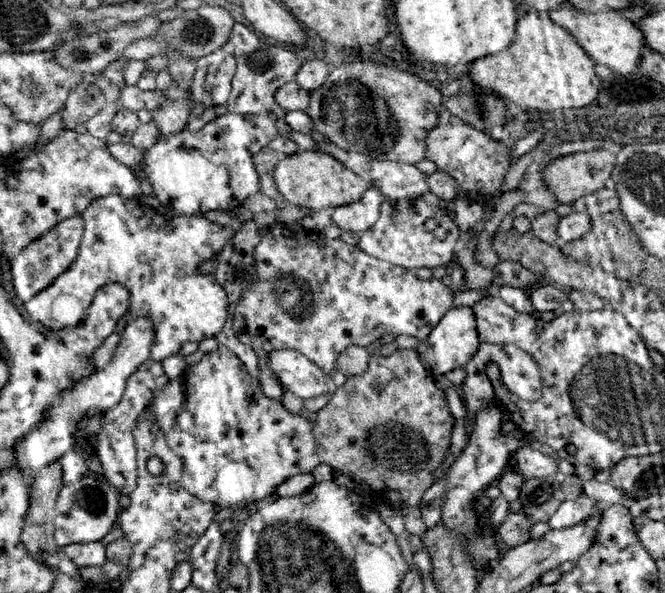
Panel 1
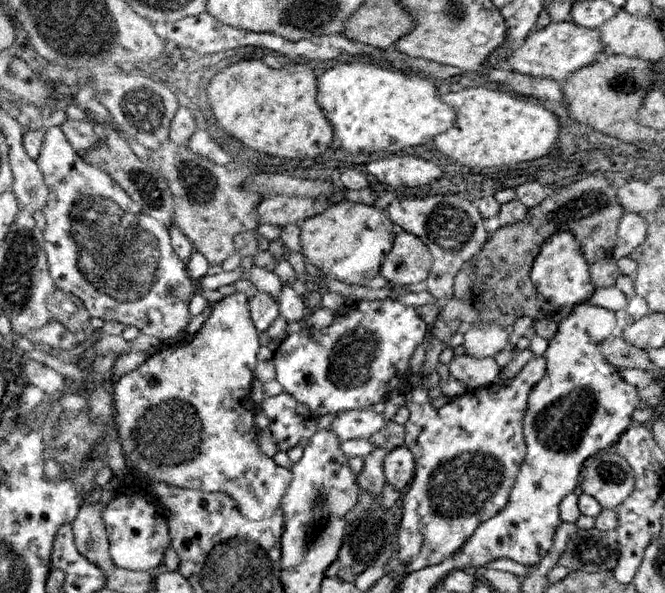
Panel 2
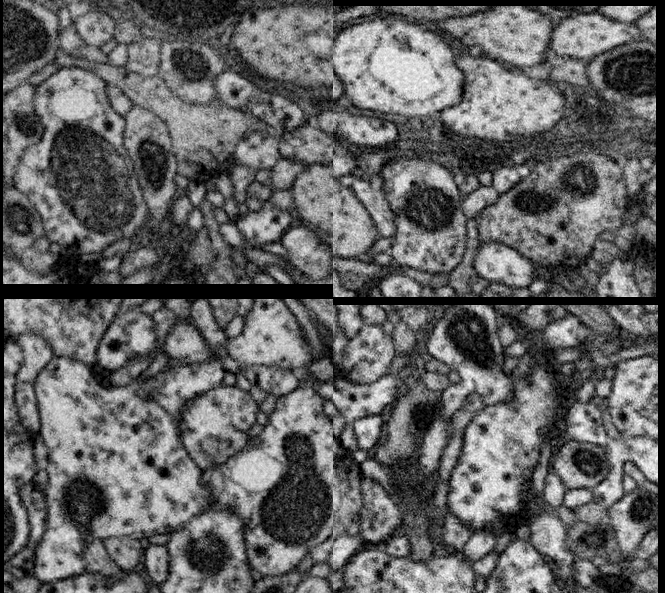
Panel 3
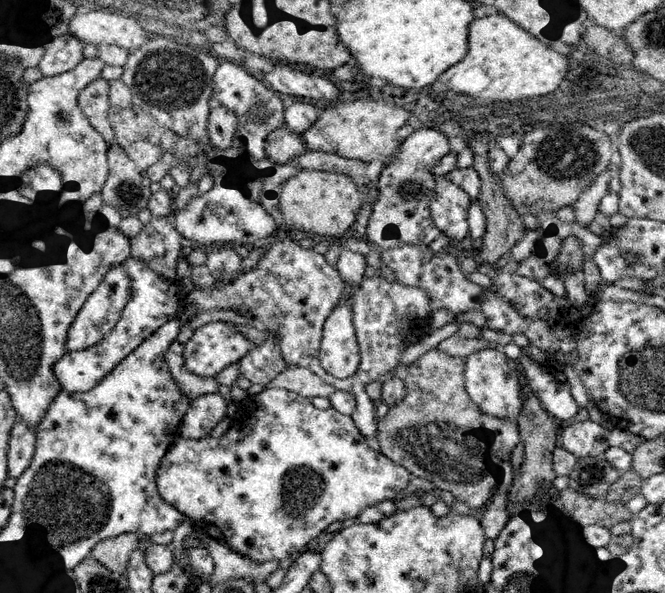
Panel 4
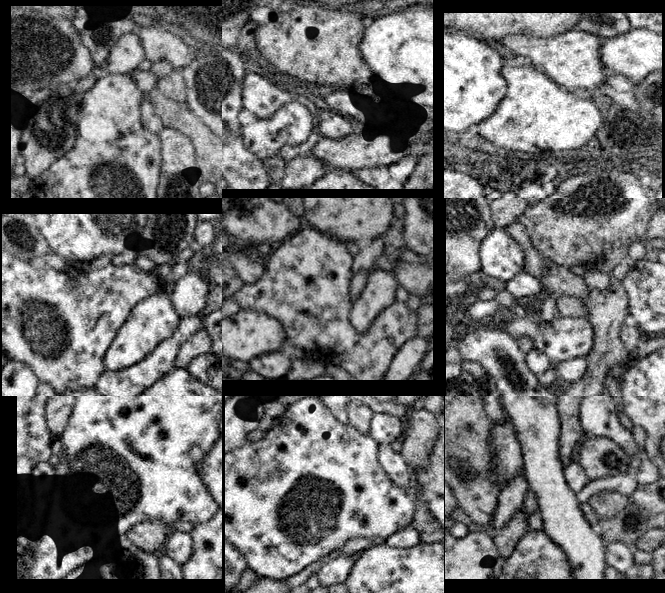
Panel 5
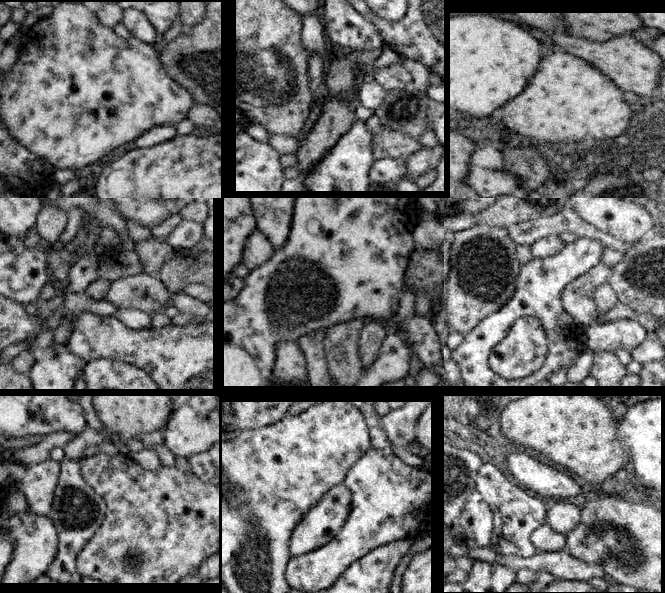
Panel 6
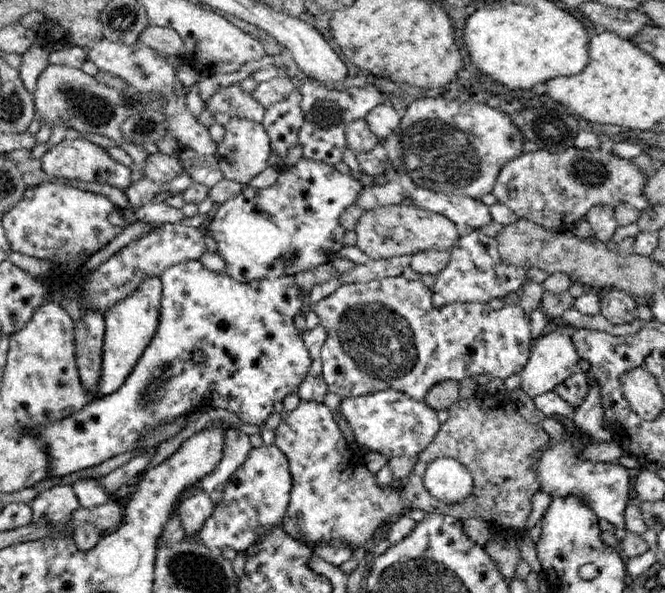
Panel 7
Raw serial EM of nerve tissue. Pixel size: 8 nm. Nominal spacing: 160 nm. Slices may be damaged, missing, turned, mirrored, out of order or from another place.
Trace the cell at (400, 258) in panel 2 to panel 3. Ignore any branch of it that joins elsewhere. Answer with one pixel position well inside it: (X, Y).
(383, 217)

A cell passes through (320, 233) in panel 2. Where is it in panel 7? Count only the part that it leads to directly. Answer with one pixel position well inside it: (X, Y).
(388, 232)

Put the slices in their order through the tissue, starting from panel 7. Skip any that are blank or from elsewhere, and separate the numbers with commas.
7, 1, 6, 4, 5, 3, 2

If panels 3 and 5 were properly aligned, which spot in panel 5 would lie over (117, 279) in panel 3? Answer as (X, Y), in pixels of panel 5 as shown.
(131, 309)

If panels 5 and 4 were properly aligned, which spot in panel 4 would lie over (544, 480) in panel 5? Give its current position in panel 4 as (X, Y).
(525, 462)

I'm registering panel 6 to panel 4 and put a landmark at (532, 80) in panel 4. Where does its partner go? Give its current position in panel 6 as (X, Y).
(585, 126)

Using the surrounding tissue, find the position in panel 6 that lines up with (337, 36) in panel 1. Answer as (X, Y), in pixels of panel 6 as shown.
(589, 467)

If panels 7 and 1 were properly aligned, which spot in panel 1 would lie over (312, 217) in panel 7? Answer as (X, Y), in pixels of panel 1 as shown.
(237, 158)

